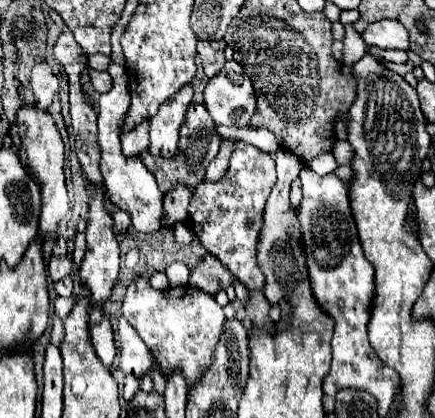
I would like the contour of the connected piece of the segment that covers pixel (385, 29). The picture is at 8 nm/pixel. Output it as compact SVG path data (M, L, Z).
M382 19L382 21L368 25L362 39L366 41L366 45L374 45L380 49L408 51L408 45L410 45L404 25L400 25L400 21L392 21L392 19Z

